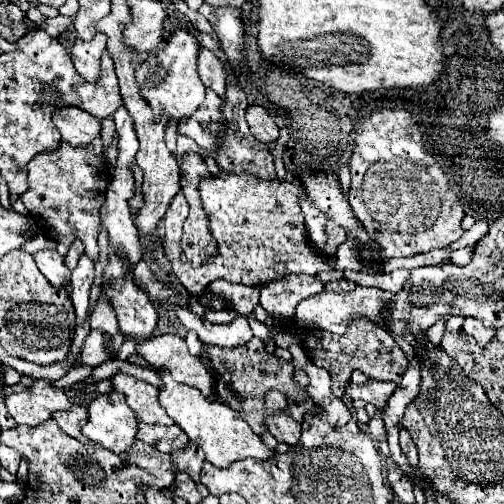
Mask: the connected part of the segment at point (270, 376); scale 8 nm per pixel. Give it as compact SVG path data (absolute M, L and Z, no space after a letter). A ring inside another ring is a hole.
M253 336L247 344L237 348L221 348L221 346L207 346L207 344L203 344L203 348L209 352L211 364L215 370L215 388L219 390L215 396L217 402L223 402L223 404L247 402L245 396L261 396L261 402L263 402L265 392L271 388L277 388L277 390L293 390L293 404L289 404L289 414L293 414L297 422L303 422L309 408L313 408L313 402L307 396L305 388L295 386L293 382L295 368L291 368L291 362L277 356L267 356L265 342L261 338Z

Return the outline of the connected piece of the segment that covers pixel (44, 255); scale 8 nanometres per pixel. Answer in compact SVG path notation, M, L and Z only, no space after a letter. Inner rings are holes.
M43 250L43 252L37 252L33 254L35 262L37 262L37 268L43 272L43 276L57 288L63 288L65 286L65 278L67 278L67 270L65 264L63 264L63 258L57 250Z

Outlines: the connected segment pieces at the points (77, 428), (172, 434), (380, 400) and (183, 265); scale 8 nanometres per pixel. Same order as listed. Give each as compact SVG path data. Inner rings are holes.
M73 402L69 410L59 410L59 412L55 412L53 418L57 420L59 428L61 428L65 434L77 438L79 442L85 442L85 444L89 442L89 440L81 434L83 424L87 424L87 410L85 410L83 404Z
M139 420L139 430L137 438L143 440L145 444L151 444L159 452L171 452L177 448L185 448L189 440L185 438L187 434L181 432L181 428L167 428L167 426L157 426L157 424L145 424Z
M367 380L365 384L361 386L355 386L355 384L349 384L347 386L347 396L351 400L363 400L363 402L369 402L373 404L375 408L383 410L387 406L387 400L391 398L391 394L395 392L397 384L395 382L381 382L381 380Z
M221 170L219 176L203 178L199 182L199 196L209 218L209 232L217 242L217 256L209 258L197 270L187 268L187 258L183 256L181 247L183 224L189 214L189 205L182 192L178 192L173 198L163 218L165 256L171 262L171 270L179 276L187 292L201 294L201 290L207 288L211 280L263 286L289 274L317 276L319 272L333 270L333 266L327 264L323 258L319 260L319 252L311 248L303 210L299 204L305 194L291 180L259 180L257 176L249 176L247 172L235 174ZM277 264L285 264L283 274L275 272Z

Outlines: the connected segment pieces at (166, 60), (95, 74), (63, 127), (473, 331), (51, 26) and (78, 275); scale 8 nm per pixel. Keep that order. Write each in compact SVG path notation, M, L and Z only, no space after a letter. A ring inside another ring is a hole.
M177 30L161 50L151 52L147 60L135 70L135 80L139 82L139 92L143 94L143 100L147 100L151 110L155 110L155 122L159 122L163 116L167 118L167 122L181 122L189 118L203 102L205 86L197 76L199 48L201 46L195 36L191 36L187 30Z
M97 32L97 36L91 42L77 40L71 46L71 60L77 72L87 82L95 82L101 78L101 54L105 50L105 42L107 42L107 36L103 32Z
M75 106L59 108L59 112L55 112L53 116L53 124L61 132L63 140L73 146L89 144L101 130L101 124L95 116Z
M467 318L467 320L463 322L463 328L461 328L461 330L467 332L469 336L473 336L479 346L487 346L487 342L495 336L495 330L493 330L493 328L485 328L485 326L483 326L479 320L475 320L475 318Z
M57 16L57 18L47 18L43 24L35 24L35 28L45 30L49 36L57 38L71 22L73 22L73 18L69 18L69 16Z
M83 254L71 274L71 300L77 312L77 322L83 322L89 312L89 288L93 284L93 266L95 262L87 254Z

